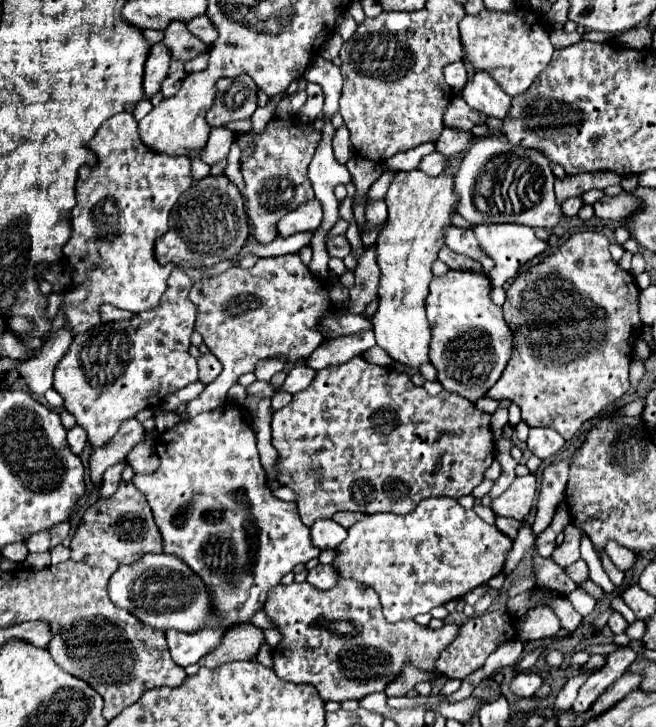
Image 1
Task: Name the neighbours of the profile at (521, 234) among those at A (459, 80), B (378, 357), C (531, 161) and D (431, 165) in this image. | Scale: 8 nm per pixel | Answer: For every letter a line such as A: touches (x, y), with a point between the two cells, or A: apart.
A: apart
B: apart
C: touches (503, 223)
D: apart

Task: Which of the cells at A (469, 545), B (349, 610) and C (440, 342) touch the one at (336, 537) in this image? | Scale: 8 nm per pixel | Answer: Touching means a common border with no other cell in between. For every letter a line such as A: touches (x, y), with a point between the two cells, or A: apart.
A: touches (342, 540)
B: apart
C: apart

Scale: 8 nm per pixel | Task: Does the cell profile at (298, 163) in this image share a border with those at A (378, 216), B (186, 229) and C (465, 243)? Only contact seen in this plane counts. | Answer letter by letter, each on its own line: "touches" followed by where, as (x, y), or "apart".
A: apart
B: touches (245, 206)
C: apart

